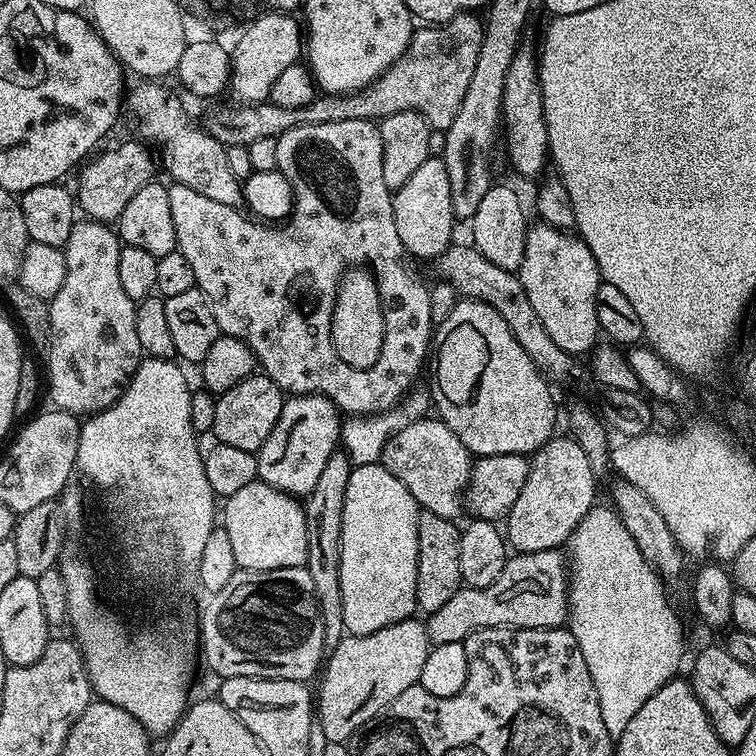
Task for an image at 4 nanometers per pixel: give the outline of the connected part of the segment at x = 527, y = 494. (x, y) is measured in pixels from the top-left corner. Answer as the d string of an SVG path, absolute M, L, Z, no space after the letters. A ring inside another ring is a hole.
M554 436L537 449L526 478L526 486L505 519L507 543L517 552L541 552L561 547L578 522L595 507L597 473L583 448L570 436Z

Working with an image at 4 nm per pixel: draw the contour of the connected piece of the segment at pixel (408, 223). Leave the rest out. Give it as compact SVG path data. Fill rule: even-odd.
M429 155L428 160L414 170L406 186L395 189L392 209L398 238L409 257L435 261L448 251L458 221L450 198L450 174L446 174L446 166L439 155Z

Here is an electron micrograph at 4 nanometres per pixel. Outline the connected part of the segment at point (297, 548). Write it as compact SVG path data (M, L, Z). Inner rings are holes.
M257 478L222 504L222 526L230 538L237 569L265 572L279 568L303 568L308 563L308 520L293 497Z

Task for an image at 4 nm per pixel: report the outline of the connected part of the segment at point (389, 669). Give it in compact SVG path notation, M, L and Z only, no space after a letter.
M416 619L399 620L365 636L346 634L338 642L338 646L334 646L327 653L318 676L320 689L315 689L314 692L314 720L322 726L322 734L329 744L351 741L352 735L390 702L394 702L394 698L398 698L402 690L410 690L410 686L420 683L422 666L426 666L426 658L430 651L430 641L427 623L423 619Z

